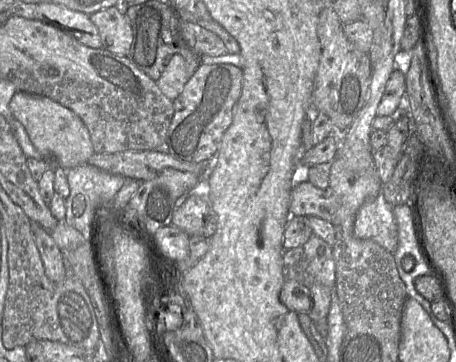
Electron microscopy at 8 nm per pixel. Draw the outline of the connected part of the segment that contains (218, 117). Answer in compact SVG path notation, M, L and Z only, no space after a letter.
M202 63L173 101L174 114L166 134L166 151L182 161L199 163L210 159L219 149L224 132L233 120L233 107L241 95L242 69L232 64Z

